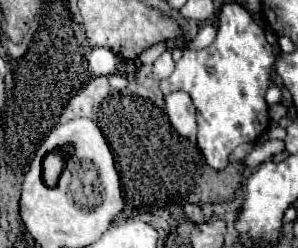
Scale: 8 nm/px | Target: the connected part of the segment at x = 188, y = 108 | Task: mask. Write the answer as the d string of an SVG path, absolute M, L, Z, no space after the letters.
M173 91L165 97L167 103L167 115L173 121L173 127L183 137L195 137L197 123L195 123L195 105L185 91Z

